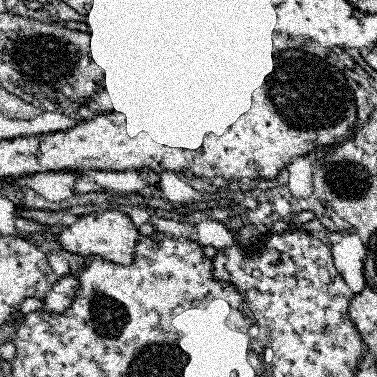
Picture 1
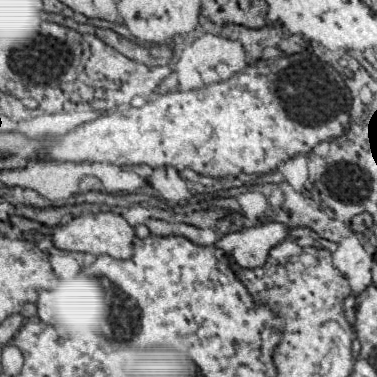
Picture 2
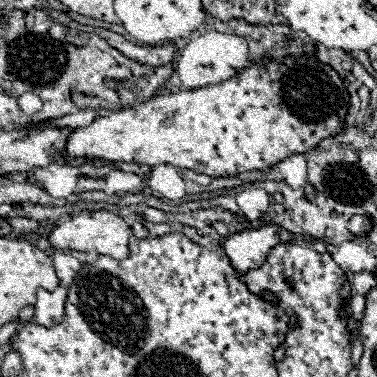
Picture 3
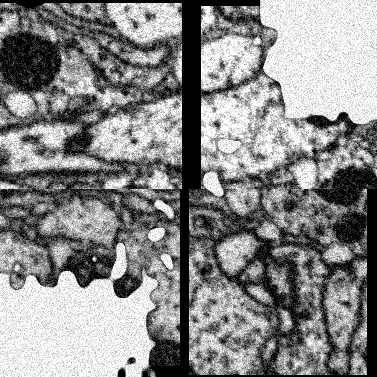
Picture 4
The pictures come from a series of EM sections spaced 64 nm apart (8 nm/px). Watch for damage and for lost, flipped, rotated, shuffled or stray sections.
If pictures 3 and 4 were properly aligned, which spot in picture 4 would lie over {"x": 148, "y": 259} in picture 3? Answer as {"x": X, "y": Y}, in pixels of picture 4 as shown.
{"x": 139, "y": 248}

